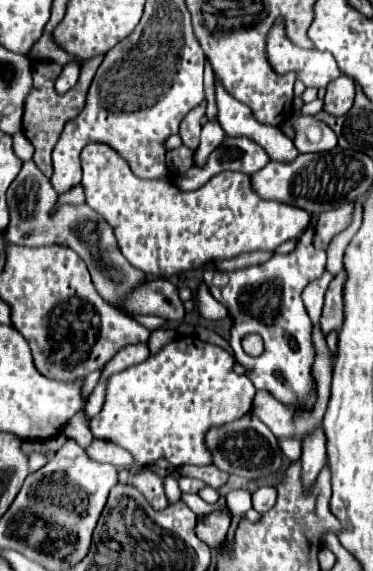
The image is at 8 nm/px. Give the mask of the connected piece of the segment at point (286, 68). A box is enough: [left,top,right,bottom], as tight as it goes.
[267,18,341,88]

